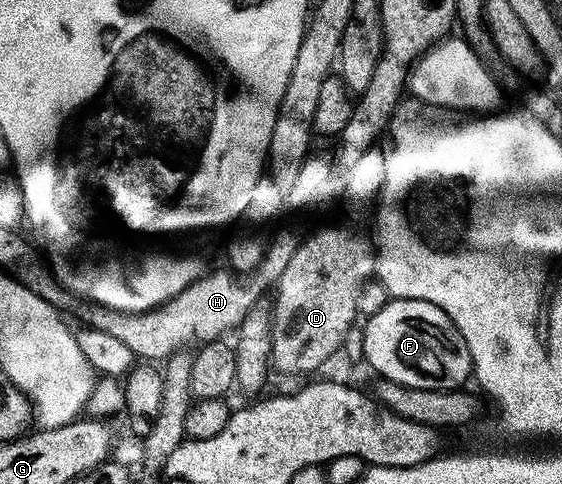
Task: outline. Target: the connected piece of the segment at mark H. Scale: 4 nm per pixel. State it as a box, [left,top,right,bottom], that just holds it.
[87,229,299,361]

